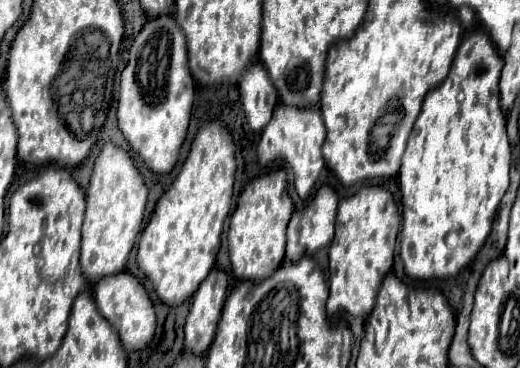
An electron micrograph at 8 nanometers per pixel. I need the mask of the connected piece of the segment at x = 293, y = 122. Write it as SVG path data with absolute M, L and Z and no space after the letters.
M277 103L271 115L271 121L267 127L261 131L261 141L257 145L257 159L261 165L271 165L277 159L287 161L293 167L295 173L295 189L301 199L307 199L313 191L313 185L325 167L323 155L321 155L321 145L325 139L325 127L321 119L321 111L317 105L309 107L293 107L293 105L283 105Z

